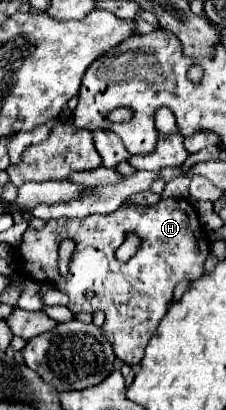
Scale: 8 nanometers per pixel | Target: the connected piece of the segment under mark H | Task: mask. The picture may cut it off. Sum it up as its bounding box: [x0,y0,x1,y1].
[19,198,209,366]

